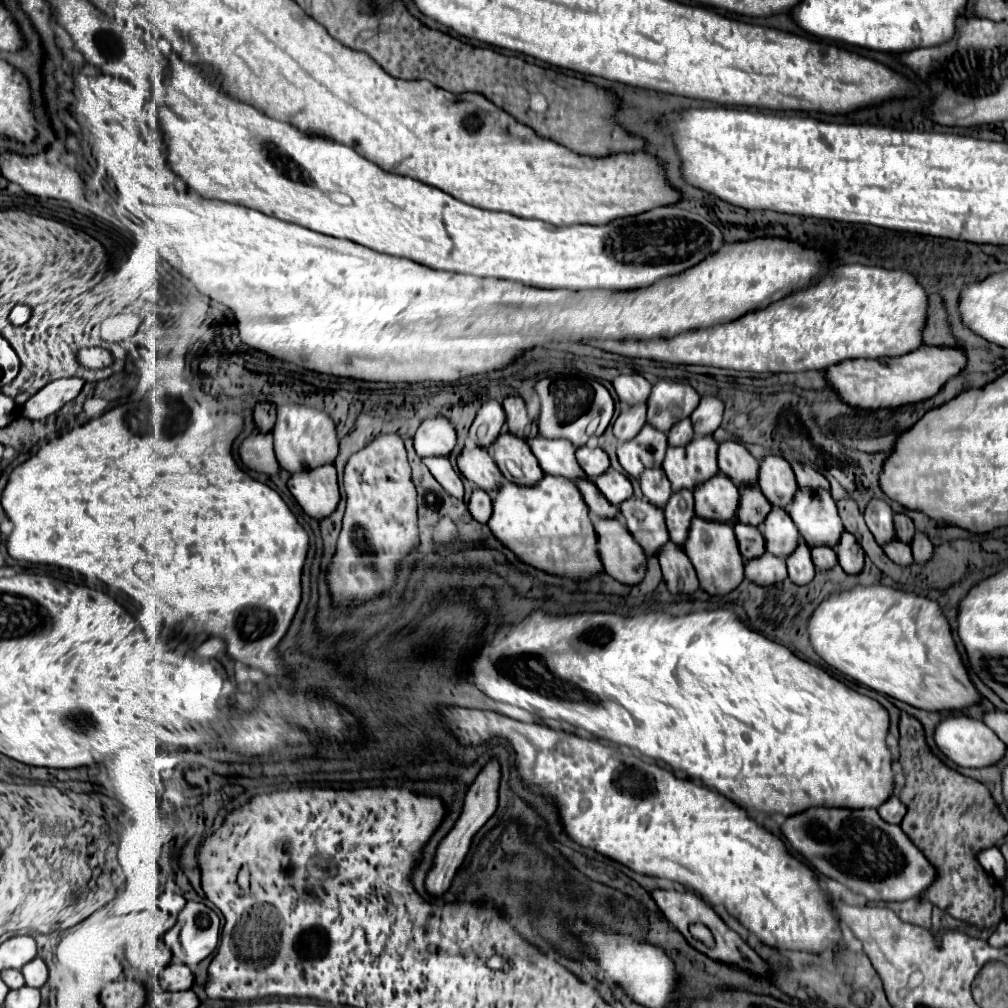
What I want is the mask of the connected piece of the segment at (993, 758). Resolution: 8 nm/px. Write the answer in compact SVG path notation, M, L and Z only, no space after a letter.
M948 716L940 720L934 728L934 742L944 756L948 756L954 764L966 768L982 768L996 764L1006 750L1006 744L998 740L998 736L984 722L968 716Z

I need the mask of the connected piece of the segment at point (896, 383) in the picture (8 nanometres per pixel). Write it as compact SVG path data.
M920 346L900 358L876 358L876 360L846 360L826 370L830 386L840 394L840 398L858 408L896 408L902 404L914 404L932 398L948 378L956 376L966 364L964 352L960 348L934 348Z

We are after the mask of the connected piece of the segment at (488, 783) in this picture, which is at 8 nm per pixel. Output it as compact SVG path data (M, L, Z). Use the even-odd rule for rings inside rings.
M490 762L480 772L480 776L474 780L474 784L468 788L460 818L456 820L452 830L444 836L444 840L438 844L438 850L436 850L436 856L434 856L434 864L432 864L432 868L430 868L428 876L426 876L426 892L428 894L442 896L450 888L456 870L462 866L462 862L464 862L464 858L466 858L466 854L470 850L472 838L488 822L488 818L494 814L494 810L498 806L498 780L500 780L500 768L498 768L496 762Z

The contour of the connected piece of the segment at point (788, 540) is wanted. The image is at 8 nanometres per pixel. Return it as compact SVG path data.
M772 508L764 520L766 550L776 556L788 556L798 544L798 528L784 508Z

